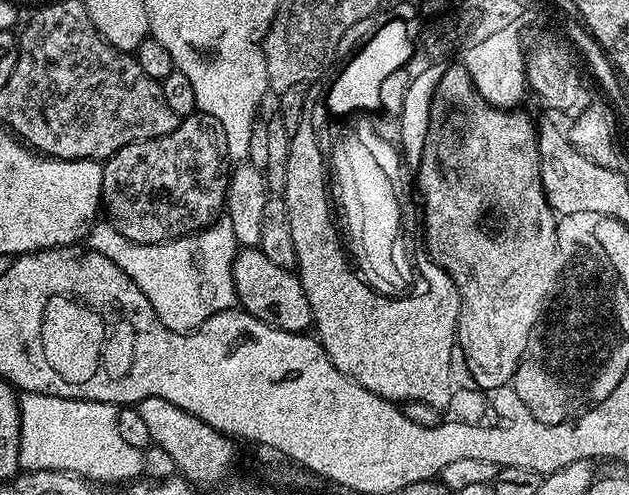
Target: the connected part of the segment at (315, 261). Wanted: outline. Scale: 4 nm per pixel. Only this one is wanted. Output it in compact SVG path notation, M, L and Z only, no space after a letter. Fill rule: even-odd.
M310 121L303 122L300 129L296 129L296 133L290 137L290 148L288 149L288 178L284 181L284 193L281 198L286 201L288 209L288 225L292 225L292 245L296 245L296 261L298 266L296 274L298 280L302 283L304 293L308 297L308 305L312 309L313 330L316 332L316 338L321 343L322 348L326 351L327 357L332 361L332 365L336 365L336 369L340 369L340 373L344 373L352 381L356 381L360 385L364 385L364 389L368 389L372 393L376 393L382 399L388 399L392 403L403 405L410 402L423 402L424 405L430 405L439 409L449 408L450 398L452 397L455 384L452 382L452 360L456 355L456 336L458 333L458 290L452 281L452 277L448 277L448 273L444 273L444 269L439 263L431 262L426 268L428 277L435 282L430 295L425 297L414 297L406 303L385 304L382 298L375 298L375 294L366 293L360 289L360 284L352 281L350 272L353 266L348 261L348 251L337 251L334 233L338 229L335 218L326 220L326 213L332 209L332 199L330 189L327 182L328 174L328 155L322 152L322 143L318 140L318 131L310 124Z

